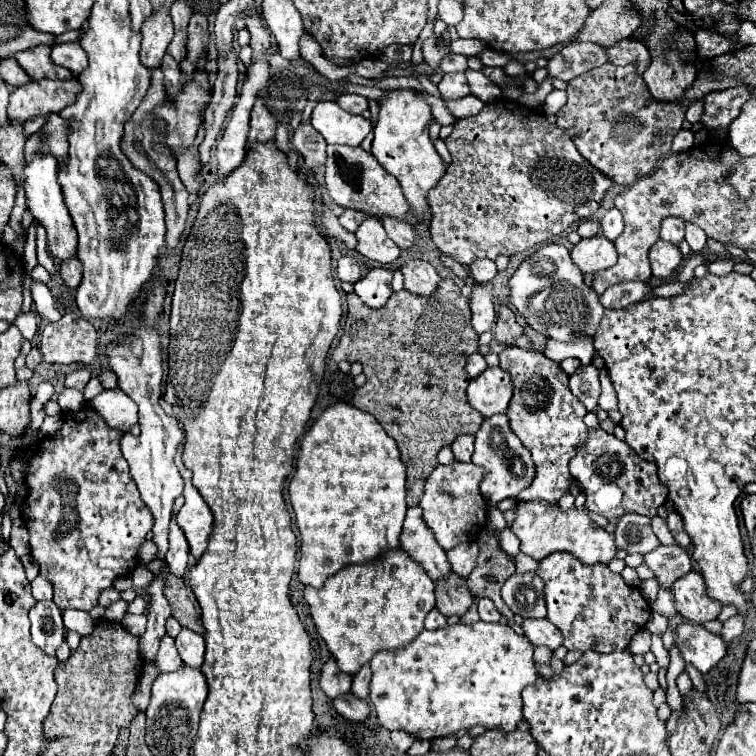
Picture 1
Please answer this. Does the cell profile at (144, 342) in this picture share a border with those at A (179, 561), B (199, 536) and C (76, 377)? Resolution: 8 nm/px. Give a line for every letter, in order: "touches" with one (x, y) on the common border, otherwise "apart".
A: touches (168, 537)
B: touches (178, 469)
C: apart

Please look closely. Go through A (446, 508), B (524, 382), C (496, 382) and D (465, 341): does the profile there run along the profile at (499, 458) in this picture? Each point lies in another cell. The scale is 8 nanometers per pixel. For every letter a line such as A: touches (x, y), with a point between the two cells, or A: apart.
A: touches (480, 482)
B: touches (526, 450)
C: touches (495, 414)
D: touches (479, 426)

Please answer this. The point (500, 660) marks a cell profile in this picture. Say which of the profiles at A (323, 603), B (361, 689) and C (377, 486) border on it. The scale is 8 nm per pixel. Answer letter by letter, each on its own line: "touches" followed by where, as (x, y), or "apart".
A: touches (398, 647)
B: touches (369, 680)
C: apart

